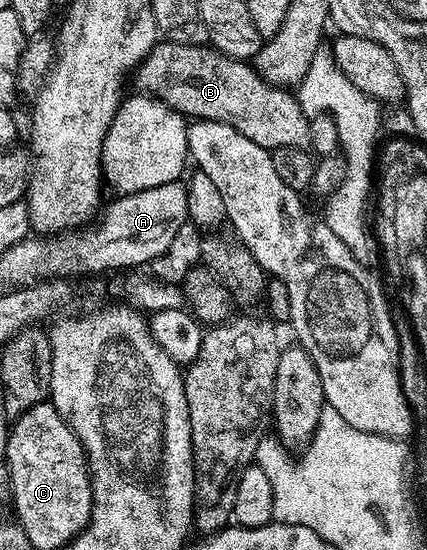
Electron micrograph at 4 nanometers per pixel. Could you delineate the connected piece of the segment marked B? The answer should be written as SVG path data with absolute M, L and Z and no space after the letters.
M162 39L137 67L134 76L141 92L157 97L187 119L224 121L240 131L244 139L252 139L252 143L271 151L284 147L310 149L310 122L301 110L297 96L285 88L267 84L249 60L230 57L209 44L185 45Z

